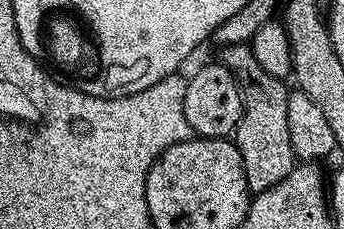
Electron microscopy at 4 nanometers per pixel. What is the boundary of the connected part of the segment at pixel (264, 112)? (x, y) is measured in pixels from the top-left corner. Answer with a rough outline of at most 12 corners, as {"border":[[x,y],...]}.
{"border":[[249,44],[221,46],[242,93],[232,140],[251,194],[296,164],[287,82]]}

